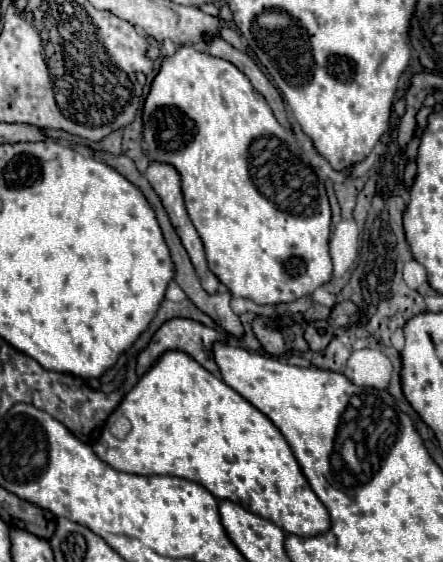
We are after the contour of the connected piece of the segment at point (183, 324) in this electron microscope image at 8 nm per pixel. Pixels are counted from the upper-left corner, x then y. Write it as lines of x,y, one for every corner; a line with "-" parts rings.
173,318
173,320
165,322
155,332
155,336
147,344
147,348
139,352
137,376
143,376
153,366
153,362
167,350
187,352
205,370
217,372
217,364
215,364
213,352
211,352
211,346
215,340
223,340
223,336
219,332
215,332
213,328
207,328
195,320

